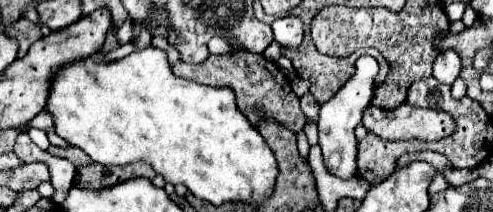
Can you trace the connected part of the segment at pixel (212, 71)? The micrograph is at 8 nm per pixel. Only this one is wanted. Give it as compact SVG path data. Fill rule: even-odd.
M234 40L230 44L238 50L236 54L228 56L208 56L206 62L202 64L186 64L178 62L174 64L174 74L186 80L194 80L198 84L208 84L208 86L226 86L232 88L236 94L236 106L238 110L256 126L262 116L272 116L292 132L300 132L306 124L306 116L300 110L300 100L292 92L288 78L280 72L280 68L266 60L262 54L250 54L242 50Z

